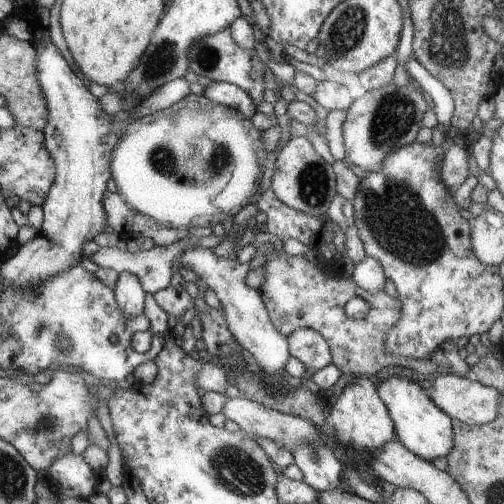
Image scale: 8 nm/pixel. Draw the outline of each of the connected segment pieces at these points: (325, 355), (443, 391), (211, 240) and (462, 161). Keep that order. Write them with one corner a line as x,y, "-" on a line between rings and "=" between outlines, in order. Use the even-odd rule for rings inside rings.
298,329
287,338
287,341
290,354
305,366
301,382
309,384
311,375
332,364
328,343
315,330
=
439,374
430,377
433,388
428,392
432,400
441,408
451,419
456,418
464,424
482,424
492,422
500,415
501,392
494,387
472,380
468,375
447,375
=
216,235
208,236
202,240
195,237
186,237
177,243
172,243
169,247
161,248
154,247
150,251
143,251
137,254
132,254
130,251
121,252
116,248
100,247
99,251
94,256
86,257
91,258
99,267
108,267
114,269
117,273
129,272
135,274
140,280
142,288
146,294
156,294
156,292
168,288
171,284
171,278
173,277
172,263
176,257
179,257
186,249
190,247
208,247
209,249
215,248
220,242
218,242
=
456,144
445,150
439,171
448,190
455,191
468,178
471,158
465,148

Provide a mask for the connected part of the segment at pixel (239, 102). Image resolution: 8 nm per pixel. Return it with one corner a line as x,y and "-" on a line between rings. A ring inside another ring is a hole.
214,81
204,90
204,96
225,107
235,108
249,119
258,111
255,102
242,88
226,81

